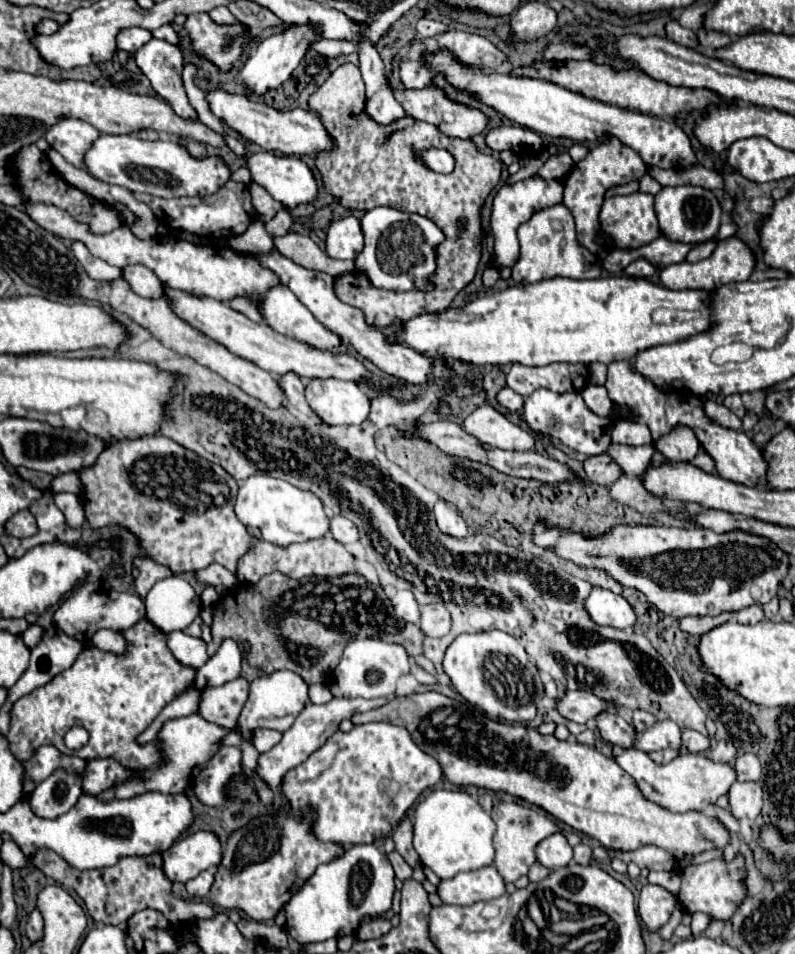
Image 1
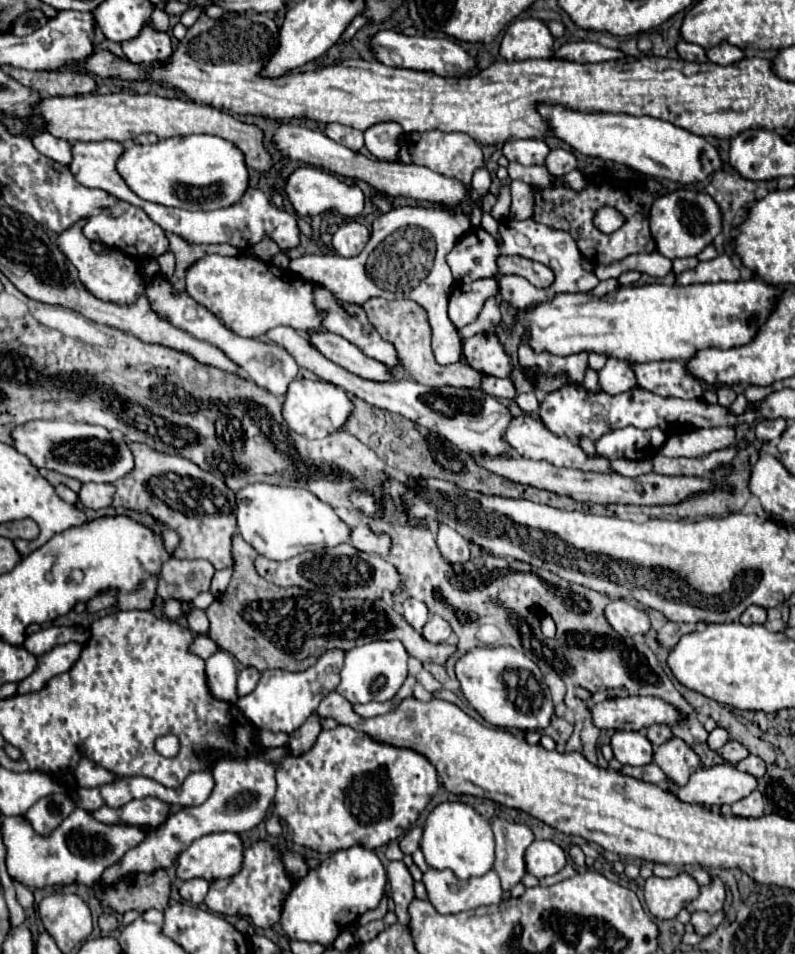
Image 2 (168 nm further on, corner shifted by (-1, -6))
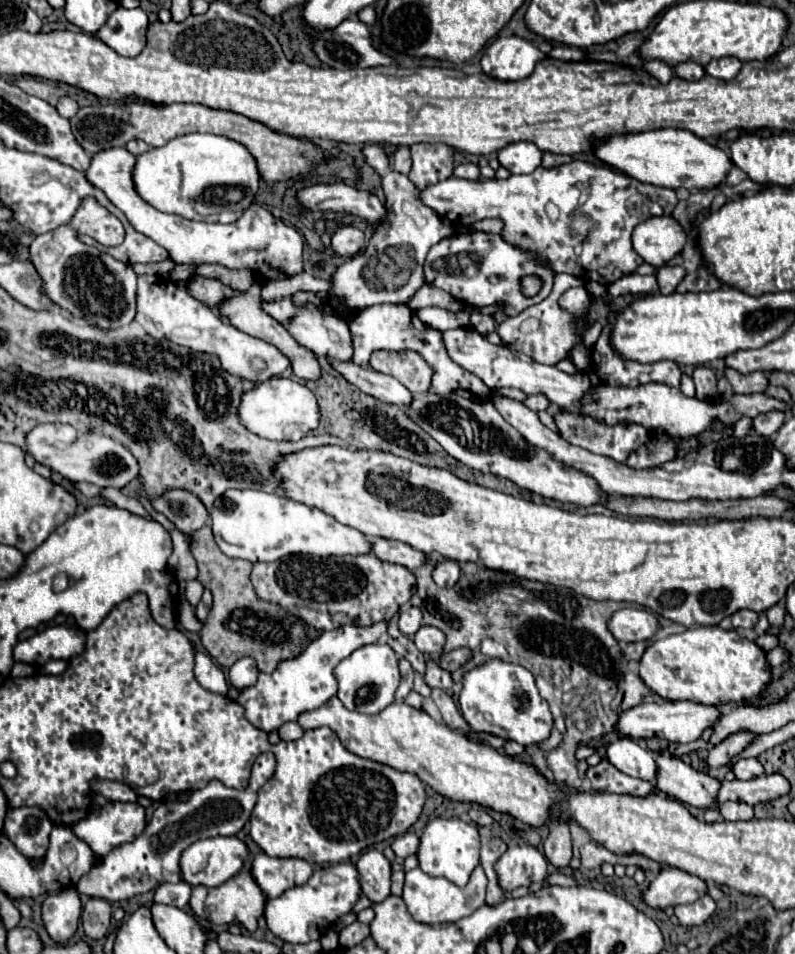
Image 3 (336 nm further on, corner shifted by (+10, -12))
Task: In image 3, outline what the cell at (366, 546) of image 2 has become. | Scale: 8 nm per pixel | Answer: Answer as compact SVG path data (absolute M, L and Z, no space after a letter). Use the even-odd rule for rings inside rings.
M375 538L371 542L371 554L375 554L379 560L391 562L391 564L401 564L407 568L417 568L425 562L425 554L403 544L397 540L385 540L385 538Z

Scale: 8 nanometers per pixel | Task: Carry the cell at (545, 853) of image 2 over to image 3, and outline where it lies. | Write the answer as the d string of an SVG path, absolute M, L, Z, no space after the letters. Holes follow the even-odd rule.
M533 846L509 848L495 866L499 872L499 886L511 892L517 886L543 882L547 876L547 858Z

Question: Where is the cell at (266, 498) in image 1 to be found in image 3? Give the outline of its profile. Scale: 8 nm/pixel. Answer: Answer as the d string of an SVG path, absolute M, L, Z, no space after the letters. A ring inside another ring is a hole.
M227 490L213 504L211 528L219 548L227 556L243 558L253 564L273 562L289 554L345 556L369 552L369 540L361 532L339 524L317 508L259 490Z

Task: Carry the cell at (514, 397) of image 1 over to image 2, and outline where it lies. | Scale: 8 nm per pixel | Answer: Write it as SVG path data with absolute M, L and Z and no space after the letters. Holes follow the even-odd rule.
M536 392L518 394L518 396L516 396L516 404L522 408L522 412L532 414L532 416L538 416L538 410L540 410L540 400L538 400Z

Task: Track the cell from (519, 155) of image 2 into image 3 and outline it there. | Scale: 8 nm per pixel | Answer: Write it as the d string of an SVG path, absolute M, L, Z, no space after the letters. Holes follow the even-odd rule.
M513 142L507 144L499 154L499 164L511 174L529 174L541 164L543 152L531 142Z

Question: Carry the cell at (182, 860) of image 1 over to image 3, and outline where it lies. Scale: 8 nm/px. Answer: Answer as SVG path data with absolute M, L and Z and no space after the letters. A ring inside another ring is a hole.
M217 836L217 838L205 838L205 840L197 840L195 844L191 844L183 854L181 854L181 878L191 884L191 886L221 886L223 882L227 882L231 876L235 876L247 856L247 846L235 838L235 836Z

